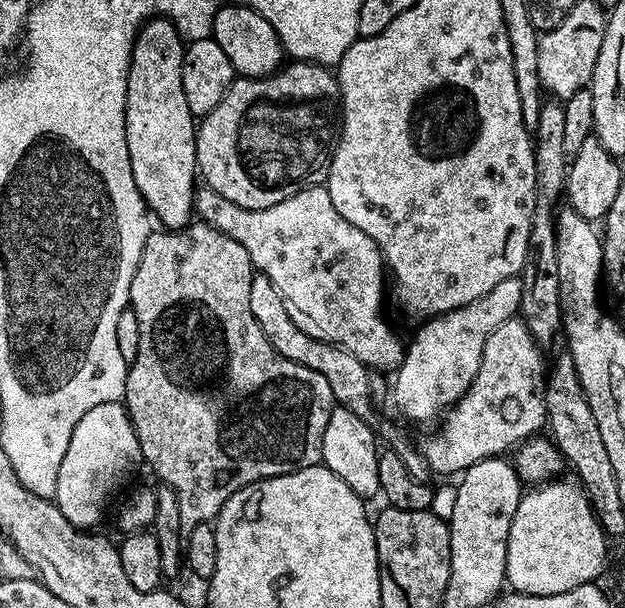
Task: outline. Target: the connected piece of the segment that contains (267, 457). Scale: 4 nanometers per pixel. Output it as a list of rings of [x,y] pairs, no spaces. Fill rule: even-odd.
[[[192,223],[174,231],[152,232],[151,238],[145,243],[141,263],[137,263],[137,271],[133,275],[129,307],[136,313],[137,325],[140,327],[140,343],[137,347],[137,357],[127,370],[123,401],[137,431],[142,460],[146,464],[148,461],[152,471],[163,480],[160,482],[177,495],[177,507],[181,507],[181,531],[184,535],[193,531],[193,527],[214,522],[225,502],[254,481],[264,481],[270,477],[301,471],[305,467],[320,464],[323,459],[325,423],[329,423],[331,410],[336,408],[335,396],[329,382],[325,380],[325,375],[301,363],[285,359],[285,355],[277,352],[273,343],[269,343],[265,331],[261,331],[257,319],[253,319],[253,311],[249,311],[249,287],[252,276],[253,266],[249,259],[249,251],[245,251],[245,247],[237,243],[237,239],[206,223]]]

